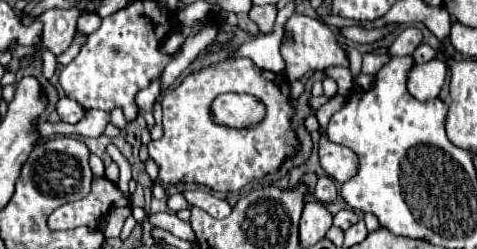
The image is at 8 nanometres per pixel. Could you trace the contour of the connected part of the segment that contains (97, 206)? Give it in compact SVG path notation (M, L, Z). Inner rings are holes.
M105 177L93 181L93 191L79 201L61 205L49 215L51 229L75 229L87 225L91 229L99 227L101 215L105 215L113 205L131 203L131 199L123 199L117 185L107 181Z

